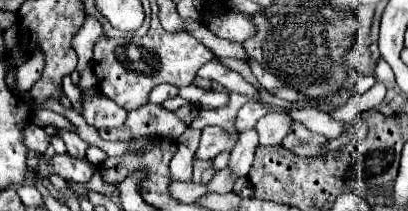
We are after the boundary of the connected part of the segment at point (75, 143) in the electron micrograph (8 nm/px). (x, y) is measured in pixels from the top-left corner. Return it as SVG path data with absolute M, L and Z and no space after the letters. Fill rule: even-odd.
M61 130L61 138L63 138L63 142L67 144L67 154L69 154L69 156L85 158L85 152L87 152L87 148L89 148L87 142L83 142L77 134L65 132L65 130Z

